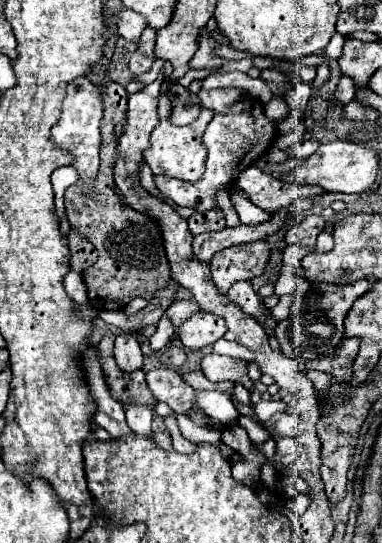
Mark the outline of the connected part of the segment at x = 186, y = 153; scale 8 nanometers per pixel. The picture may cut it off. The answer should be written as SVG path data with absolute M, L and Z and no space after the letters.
M162 96L161 110L158 110L160 124L152 130L150 136L150 148L144 150L144 160L148 162L148 166L152 168L154 174L166 174L170 178L180 178L180 180L188 180L188 182L196 182L198 178L202 178L204 174L204 162L206 162L206 148L202 146L200 138L212 118L212 110L202 108L200 116L188 124L188 126L172 126L166 116L170 110L170 101L166 96Z

